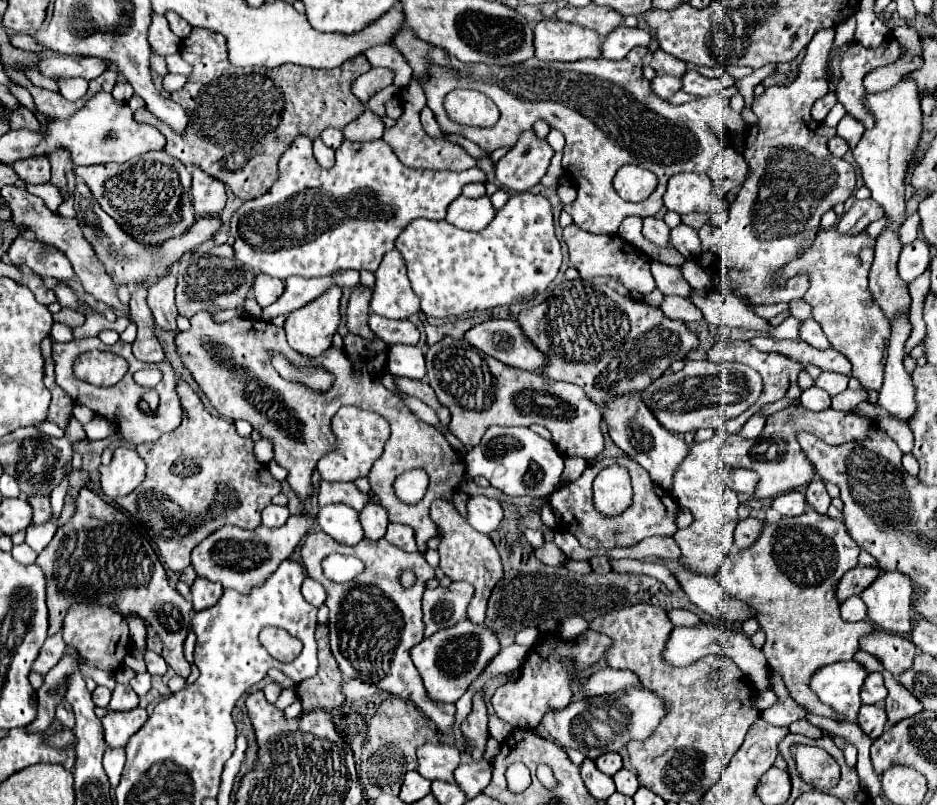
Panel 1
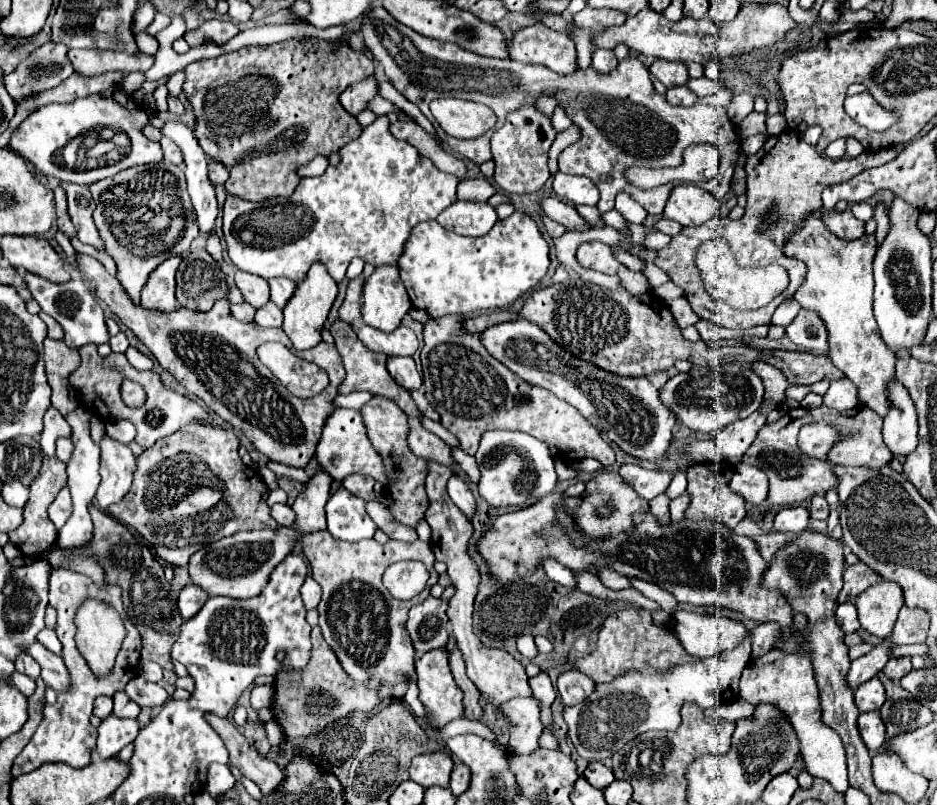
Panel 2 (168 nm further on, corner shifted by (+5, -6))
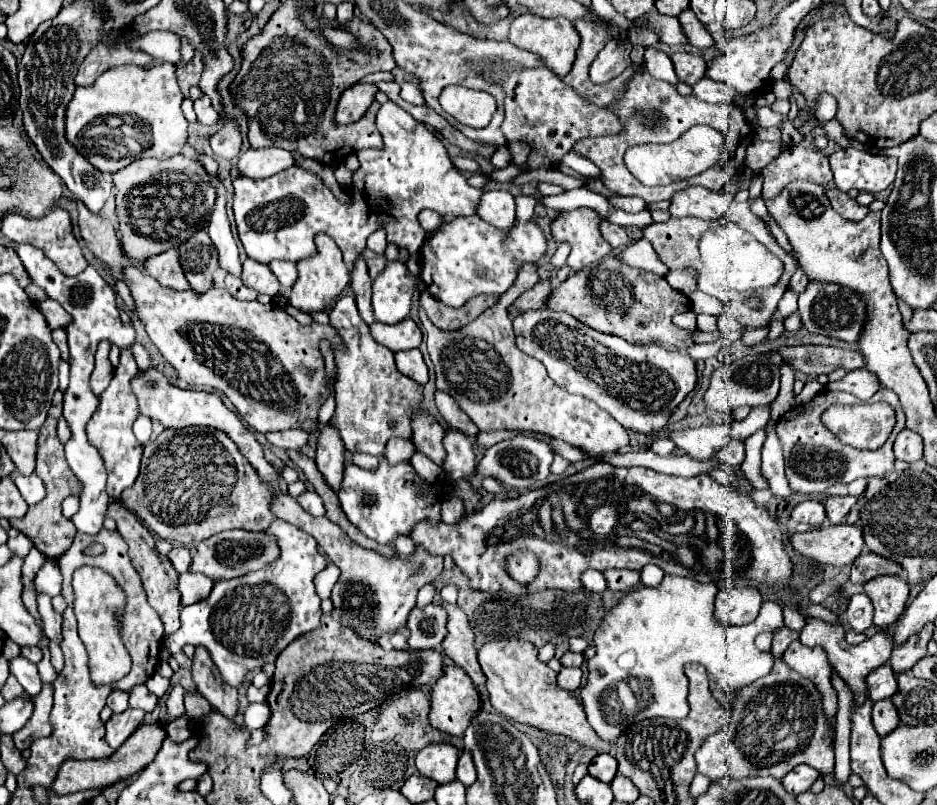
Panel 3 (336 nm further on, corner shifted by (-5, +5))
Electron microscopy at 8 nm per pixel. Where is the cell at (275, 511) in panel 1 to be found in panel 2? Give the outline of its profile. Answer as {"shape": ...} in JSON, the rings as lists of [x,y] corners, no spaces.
{"shape":[[[281,503],[273,505],[273,507],[271,507],[271,515],[273,515],[273,519],[277,519],[277,523],[283,525],[283,527],[291,527],[291,525],[295,523],[295,511],[293,511],[289,505],[281,505]]]}

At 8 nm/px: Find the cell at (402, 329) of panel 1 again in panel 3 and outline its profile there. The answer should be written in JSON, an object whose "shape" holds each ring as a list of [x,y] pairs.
{"shape":[[[405,318],[399,324],[393,324],[393,326],[373,322],[369,328],[371,328],[371,336],[379,344],[387,346],[393,352],[419,348],[419,344],[421,344],[421,330],[411,318]]]}

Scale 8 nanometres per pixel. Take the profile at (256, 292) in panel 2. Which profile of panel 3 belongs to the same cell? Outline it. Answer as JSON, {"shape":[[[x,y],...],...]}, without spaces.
{"shape":[[[247,258],[243,262],[243,284],[247,288],[253,288],[257,290],[259,294],[269,294],[269,296],[275,296],[279,294],[279,284],[277,284],[277,278],[273,276],[273,272],[269,270],[269,266],[257,262],[257,260],[251,260]]]}

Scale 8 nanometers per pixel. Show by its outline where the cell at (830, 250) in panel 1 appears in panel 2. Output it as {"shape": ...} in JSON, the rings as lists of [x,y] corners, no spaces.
{"shape":[[[807,215],[803,227],[785,241],[783,253],[785,257],[801,259],[807,265],[803,287],[799,287],[793,297],[799,301],[801,307],[819,311],[821,319],[827,321],[831,361],[839,371],[845,373],[847,379],[857,385],[859,401],[877,411],[877,415],[885,417],[891,407],[887,385],[895,375],[897,357],[881,339],[879,327],[873,317],[871,259],[875,257],[875,247],[875,235],[863,235],[855,241],[839,239],[825,227],[819,217]]]}

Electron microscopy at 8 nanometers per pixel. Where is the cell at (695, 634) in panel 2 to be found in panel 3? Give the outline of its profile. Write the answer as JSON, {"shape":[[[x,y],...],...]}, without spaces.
{"shape":[[[721,588],[715,596],[713,616],[721,624],[743,626],[749,624],[761,608],[761,594],[757,588]]]}

